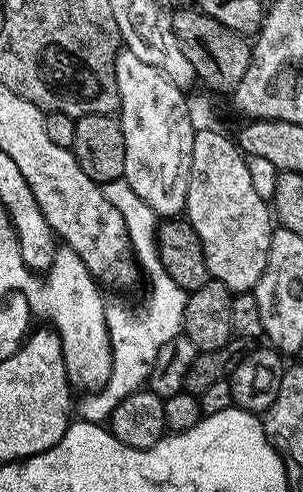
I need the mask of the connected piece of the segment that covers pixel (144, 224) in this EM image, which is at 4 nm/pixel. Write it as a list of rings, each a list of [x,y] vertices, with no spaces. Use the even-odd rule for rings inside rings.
[[[118,179],[112,184],[103,185],[108,201],[122,214],[126,222],[128,240],[132,244],[134,259],[141,273],[148,275],[148,297],[144,300],[144,309],[135,312],[128,304],[116,300],[105,303],[104,313],[108,323],[108,333],[112,342],[112,369],[110,378],[102,387],[81,395],[78,400],[78,416],[92,424],[104,424],[111,417],[112,411],[130,394],[141,391],[147,385],[148,375],[154,366],[154,358],[158,358],[158,350],[170,342],[170,338],[181,335],[184,330],[184,311],[188,301],[188,293],[178,286],[166,274],[156,249],[156,230],[158,217],[130,186]]]

